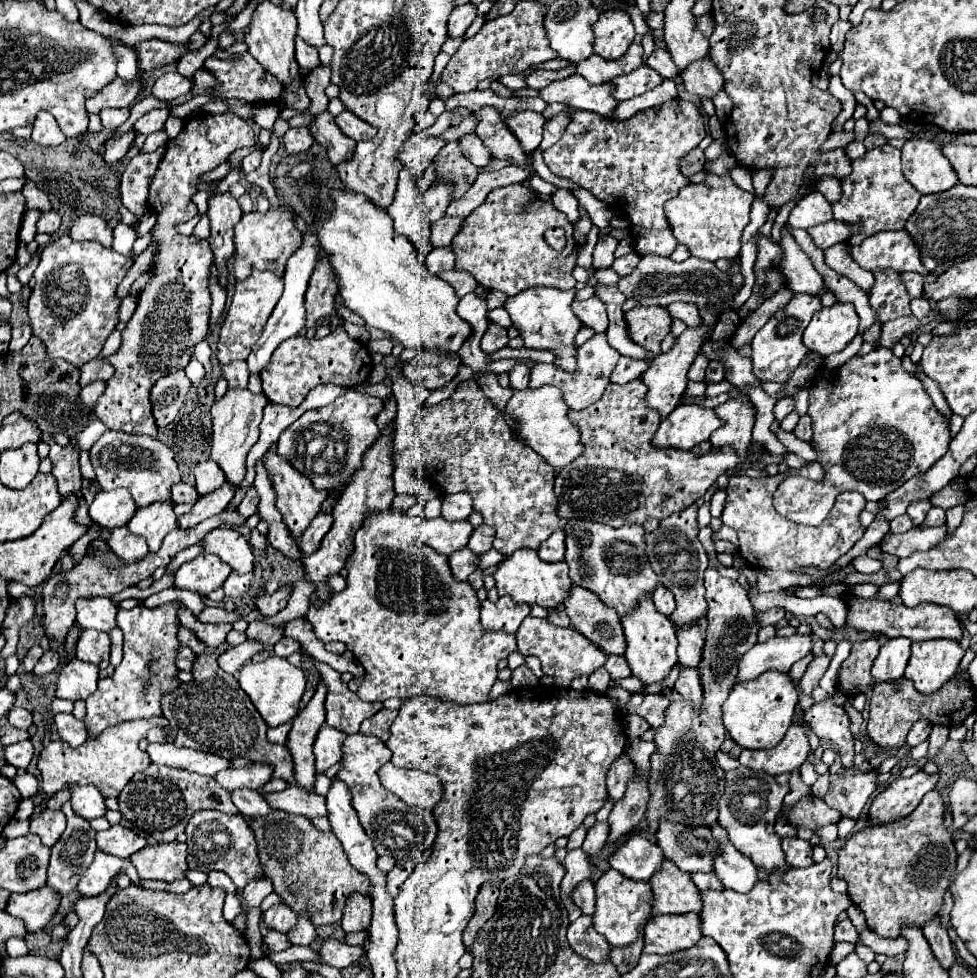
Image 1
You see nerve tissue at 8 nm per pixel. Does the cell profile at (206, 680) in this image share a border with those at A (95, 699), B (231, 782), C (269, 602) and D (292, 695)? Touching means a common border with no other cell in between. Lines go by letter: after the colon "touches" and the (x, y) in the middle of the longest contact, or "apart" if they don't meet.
A: touches (165, 695)
B: touches (265, 764)
C: apart
D: touches (252, 703)

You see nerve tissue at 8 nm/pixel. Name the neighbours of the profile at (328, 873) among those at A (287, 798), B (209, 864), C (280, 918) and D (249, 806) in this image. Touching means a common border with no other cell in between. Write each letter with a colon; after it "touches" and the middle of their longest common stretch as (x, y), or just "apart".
A: touches (292, 813)
B: touches (256, 849)
C: touches (289, 906)
D: touches (261, 817)

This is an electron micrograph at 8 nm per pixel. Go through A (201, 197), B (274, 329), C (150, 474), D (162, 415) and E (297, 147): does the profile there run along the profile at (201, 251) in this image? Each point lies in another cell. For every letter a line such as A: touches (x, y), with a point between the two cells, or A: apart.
A: touches (194, 203)
B: apart
C: touches (132, 433)
D: touches (150, 398)
E: apart

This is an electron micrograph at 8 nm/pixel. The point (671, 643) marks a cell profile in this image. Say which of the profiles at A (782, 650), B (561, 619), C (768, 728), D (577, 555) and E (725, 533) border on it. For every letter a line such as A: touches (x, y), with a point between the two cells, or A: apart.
A: apart
B: apart
C: apart
D: touches (637, 607)
E: apart

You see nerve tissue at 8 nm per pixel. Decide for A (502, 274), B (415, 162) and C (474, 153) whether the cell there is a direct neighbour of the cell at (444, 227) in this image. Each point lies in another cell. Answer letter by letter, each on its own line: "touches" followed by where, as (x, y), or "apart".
A: touches (458, 232)
B: apart
C: apart

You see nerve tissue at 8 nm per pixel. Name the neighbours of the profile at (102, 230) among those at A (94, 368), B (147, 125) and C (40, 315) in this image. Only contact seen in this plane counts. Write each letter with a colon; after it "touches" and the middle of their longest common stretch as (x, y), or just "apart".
A: apart
B: apart
C: touches (88, 241)

